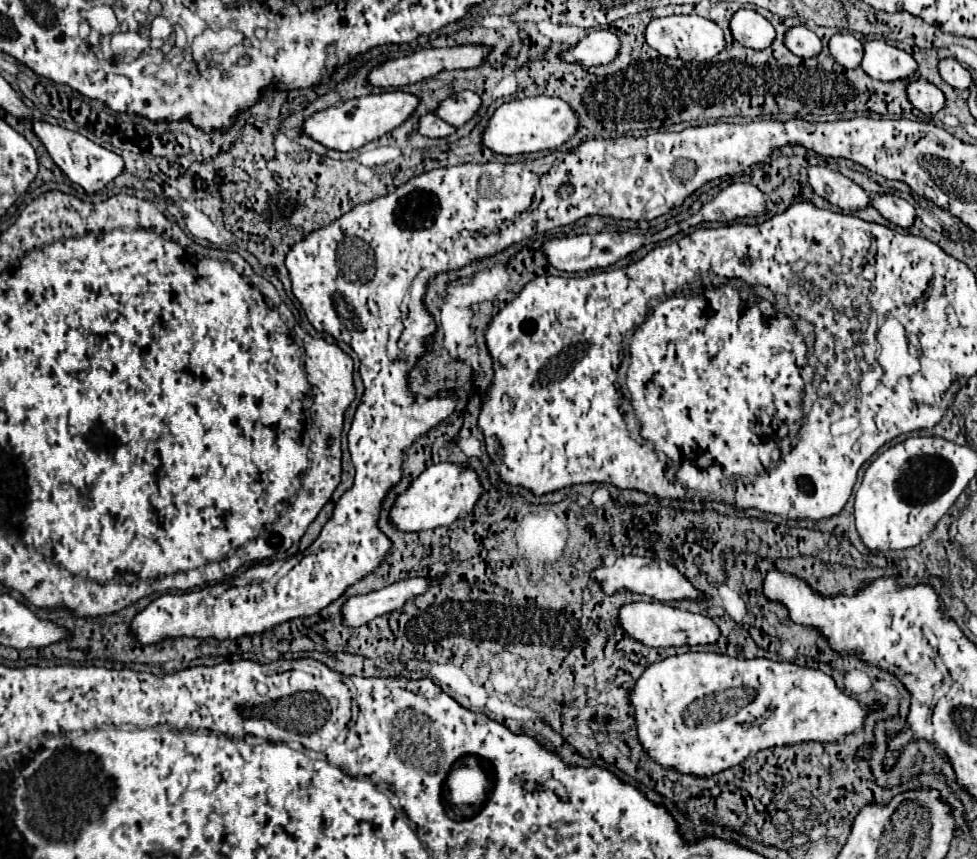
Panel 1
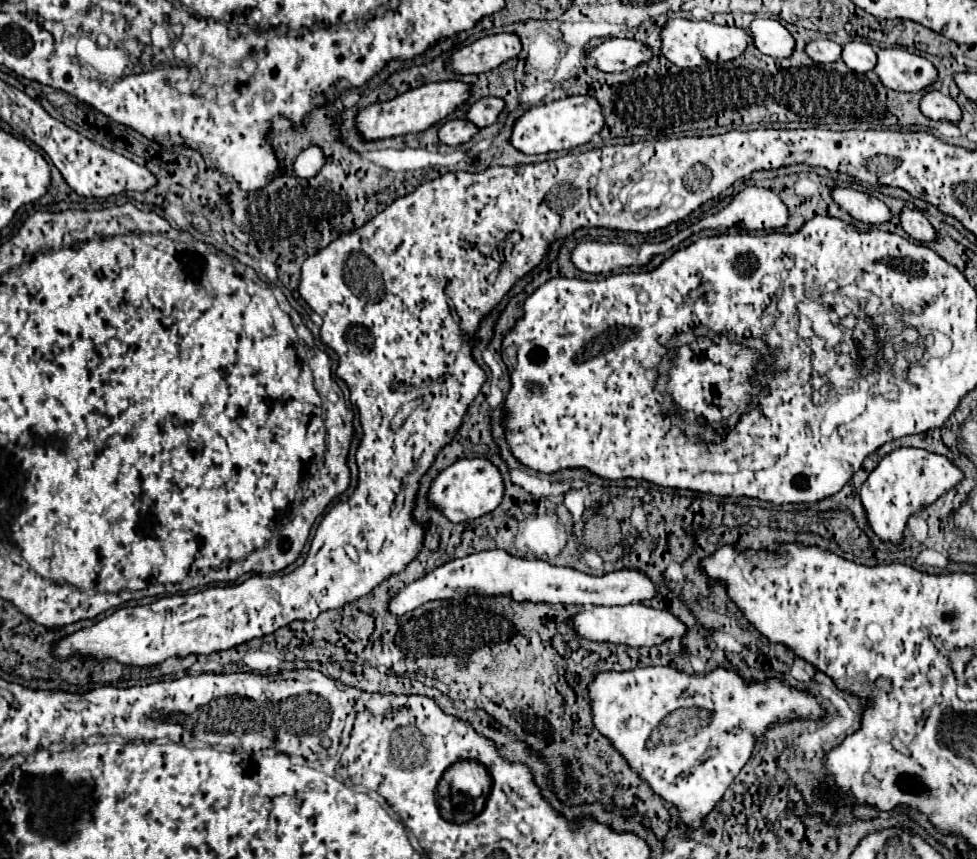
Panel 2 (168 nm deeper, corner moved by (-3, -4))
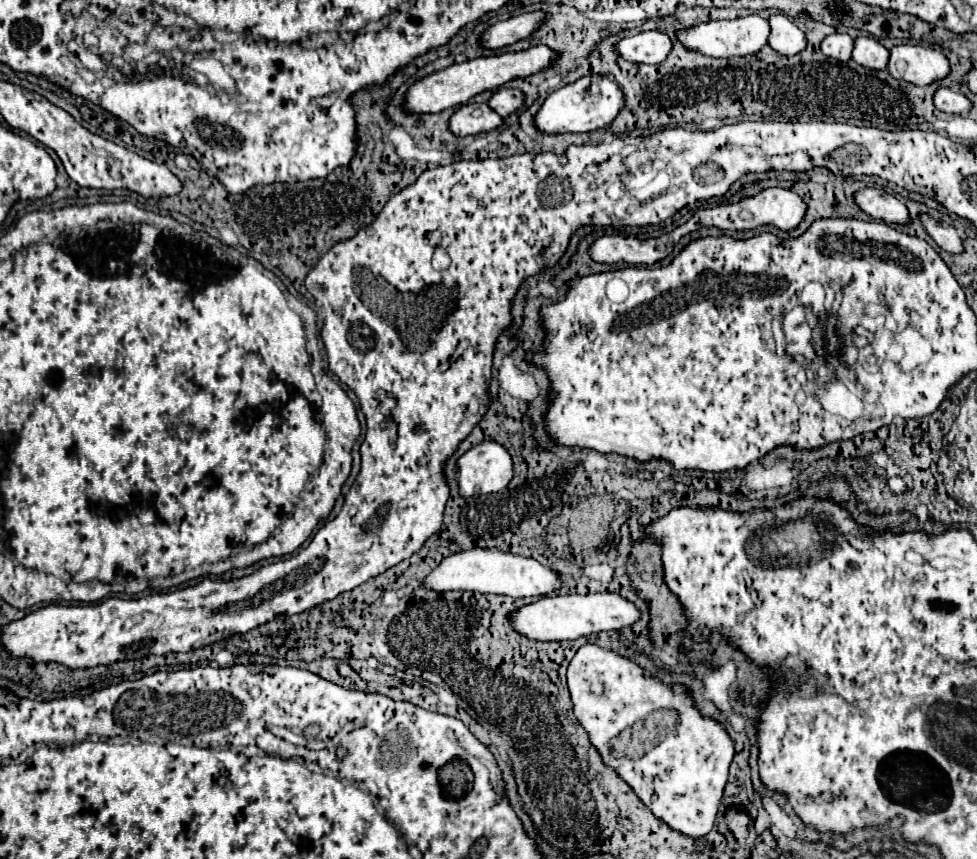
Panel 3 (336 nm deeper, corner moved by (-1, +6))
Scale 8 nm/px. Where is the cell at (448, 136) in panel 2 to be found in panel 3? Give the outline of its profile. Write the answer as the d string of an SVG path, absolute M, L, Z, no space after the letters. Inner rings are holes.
M464 104L454 112L450 118L450 130L456 136L468 136L468 134L482 134L482 132L492 132L498 126L502 126L504 118L498 116L488 104Z

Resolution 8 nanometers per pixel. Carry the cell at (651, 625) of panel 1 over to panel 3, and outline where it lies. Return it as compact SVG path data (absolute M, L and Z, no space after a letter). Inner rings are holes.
M566 594L566 596L544 596L532 604L516 608L508 614L510 626L532 640L546 642L546 640L576 640L580 636L590 636L602 630L620 630L624 626L632 626L640 618L638 608L618 596L618 594Z

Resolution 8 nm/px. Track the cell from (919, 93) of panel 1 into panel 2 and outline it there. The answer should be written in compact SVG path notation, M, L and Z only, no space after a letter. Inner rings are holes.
M930 90L922 96L920 100L920 110L926 118L932 120L950 120L950 122L958 122L960 120L960 108L958 104L952 100L952 96L942 94L940 90Z

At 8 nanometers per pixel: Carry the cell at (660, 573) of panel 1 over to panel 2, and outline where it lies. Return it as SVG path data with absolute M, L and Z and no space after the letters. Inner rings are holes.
M486 550L476 552L460 560L450 560L436 568L434 572L426 574L424 578L404 586L390 602L388 610L394 616L404 616L414 608L430 602L430 600L444 600L444 598L460 598L468 594L508 594L516 602L546 602L546 604L578 604L578 606L620 606L620 604L634 604L652 600L658 590L650 576L638 568L622 568L602 576L584 574L574 568L560 568L552 566L544 560L524 560L514 558L504 550Z

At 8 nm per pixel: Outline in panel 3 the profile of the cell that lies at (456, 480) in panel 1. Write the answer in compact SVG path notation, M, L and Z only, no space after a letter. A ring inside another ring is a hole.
M482 442L458 460L458 482L462 496L498 492L512 480L512 456L498 442Z

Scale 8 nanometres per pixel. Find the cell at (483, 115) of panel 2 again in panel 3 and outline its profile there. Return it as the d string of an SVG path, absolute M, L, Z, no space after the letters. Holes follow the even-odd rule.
M498 88L488 100L488 106L506 118L524 106L524 94L516 88Z

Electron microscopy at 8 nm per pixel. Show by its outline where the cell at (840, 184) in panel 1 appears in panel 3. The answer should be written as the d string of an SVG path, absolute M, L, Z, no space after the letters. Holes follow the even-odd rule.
M864 188L854 194L854 200L866 214L886 224L908 224L910 222L908 208L900 200L896 200L892 194L888 194L886 190Z

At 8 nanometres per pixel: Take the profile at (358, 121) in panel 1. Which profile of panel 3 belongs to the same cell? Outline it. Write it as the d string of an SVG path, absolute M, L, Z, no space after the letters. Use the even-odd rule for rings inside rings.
M532 46L532 48L520 50L520 52L504 52L504 54L496 54L496 56L482 56L476 60L468 60L464 64L454 64L450 68L434 72L432 76L426 76L424 80L416 82L408 90L406 110L422 114L422 112L442 112L446 108L466 104L476 94L500 88L514 78L528 78L532 74L538 74L538 72L550 68L558 58L560 58L560 54L548 46Z

